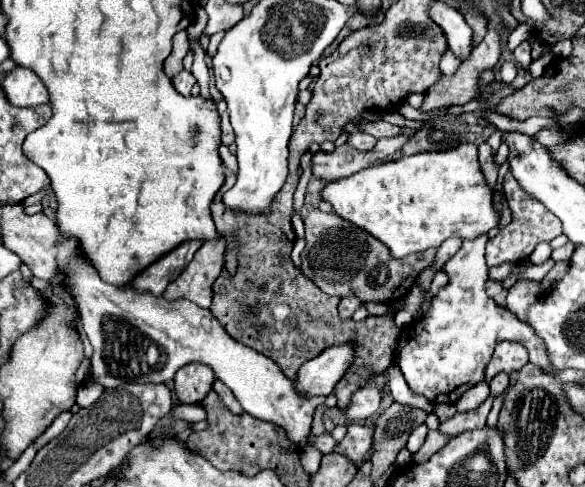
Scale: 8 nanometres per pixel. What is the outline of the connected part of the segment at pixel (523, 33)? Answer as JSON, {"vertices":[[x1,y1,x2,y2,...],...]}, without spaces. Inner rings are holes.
{"vertices":[[520,24,520,26,518,26,518,30,514,30,514,32,508,36,508,42,506,42,508,50,510,50,510,52,514,52,514,48,530,36,530,32,532,32,532,28,530,28,530,26]]}

